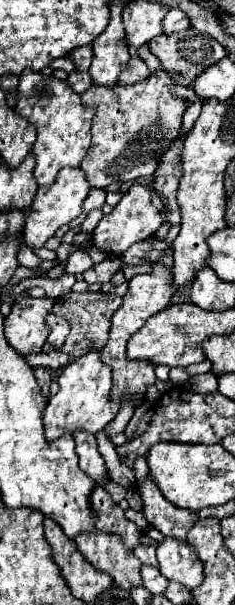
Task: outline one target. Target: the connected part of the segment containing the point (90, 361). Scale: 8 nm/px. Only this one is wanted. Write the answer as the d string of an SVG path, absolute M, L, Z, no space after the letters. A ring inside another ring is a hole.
M89 351L85 355L81 355L79 359L75 359L73 363L69 363L63 373L57 379L59 390L49 398L49 405L43 413L43 421L47 417L47 425L45 425L45 435L49 441L61 437L63 433L73 433L75 429L83 429L89 433L99 433L105 429L105 425L109 421L115 419L117 411L119 411L119 397L113 399L111 397L111 367L107 367L101 361L101 353L99 351Z

